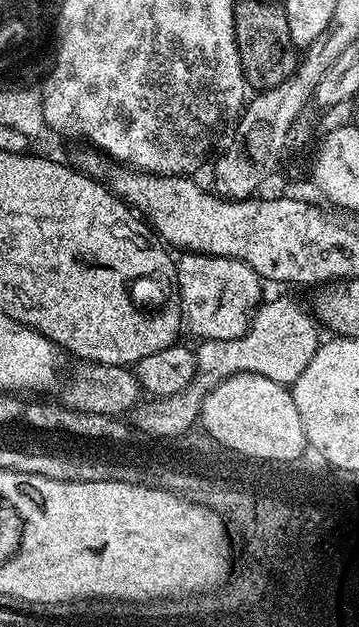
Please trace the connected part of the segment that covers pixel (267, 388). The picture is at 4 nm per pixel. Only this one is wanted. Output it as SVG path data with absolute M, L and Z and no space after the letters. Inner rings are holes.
M261 374L228 375L201 402L199 421L202 426L204 422L205 435L245 459L283 464L306 451L302 416L298 416L291 389Z

